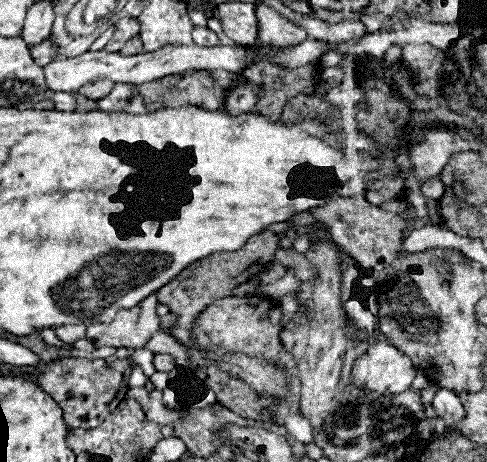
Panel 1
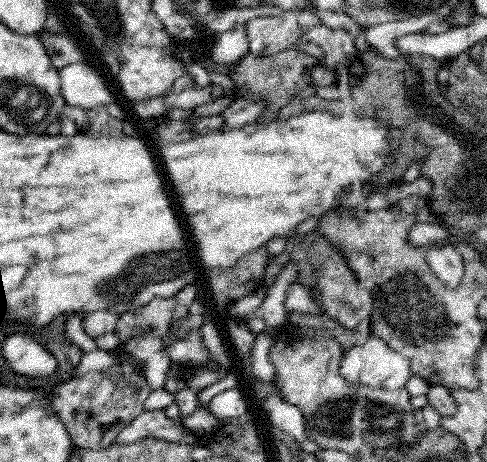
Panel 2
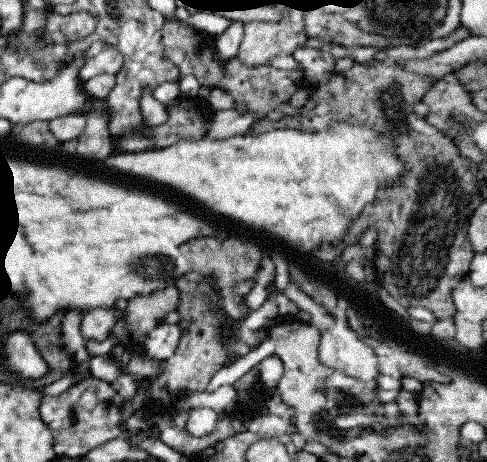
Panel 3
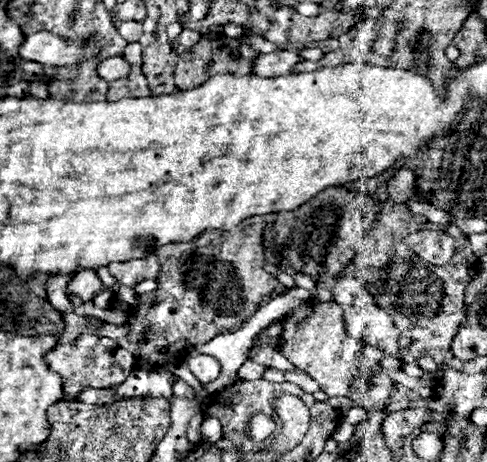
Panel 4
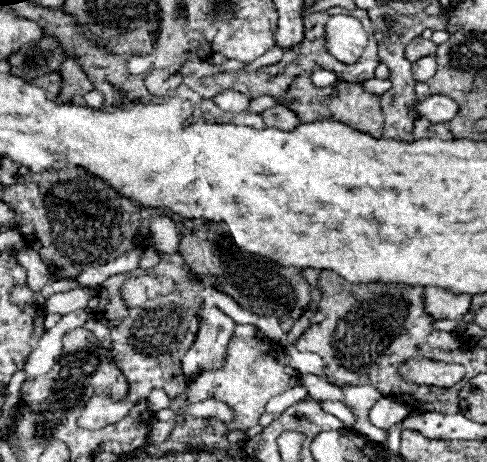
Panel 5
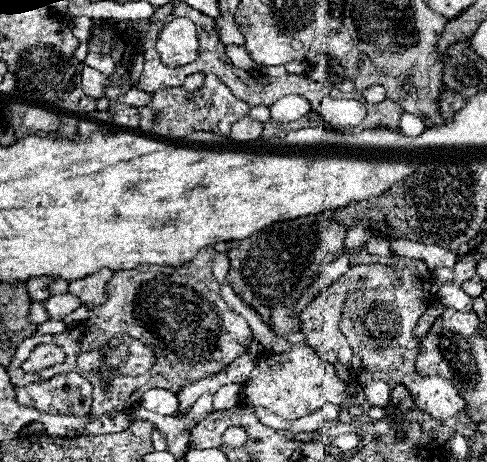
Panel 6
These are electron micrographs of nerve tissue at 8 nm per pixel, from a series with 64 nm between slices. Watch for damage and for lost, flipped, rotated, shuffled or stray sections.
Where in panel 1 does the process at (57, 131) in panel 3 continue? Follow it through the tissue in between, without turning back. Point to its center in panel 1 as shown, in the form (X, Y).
(99, 89)

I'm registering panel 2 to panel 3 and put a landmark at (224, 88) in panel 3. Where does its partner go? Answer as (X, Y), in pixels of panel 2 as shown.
(238, 76)

